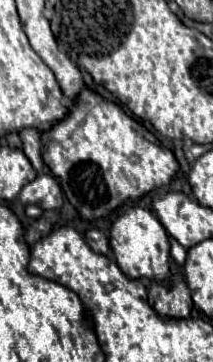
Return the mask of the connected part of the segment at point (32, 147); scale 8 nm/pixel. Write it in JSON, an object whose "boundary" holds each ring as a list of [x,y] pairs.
{"boundary":[[[28,127],[28,129],[18,131],[18,137],[22,141],[22,149],[24,149],[26,157],[30,159],[34,169],[40,173],[42,167],[44,167],[42,157],[40,157],[40,133],[34,127]]]}

